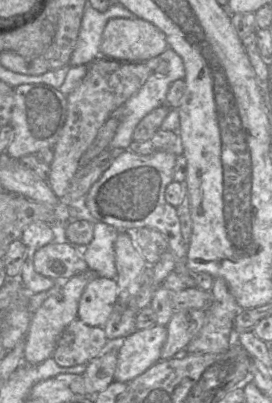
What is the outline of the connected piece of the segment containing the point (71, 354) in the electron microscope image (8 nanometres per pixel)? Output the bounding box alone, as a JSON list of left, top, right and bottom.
[52,319,109,367]

